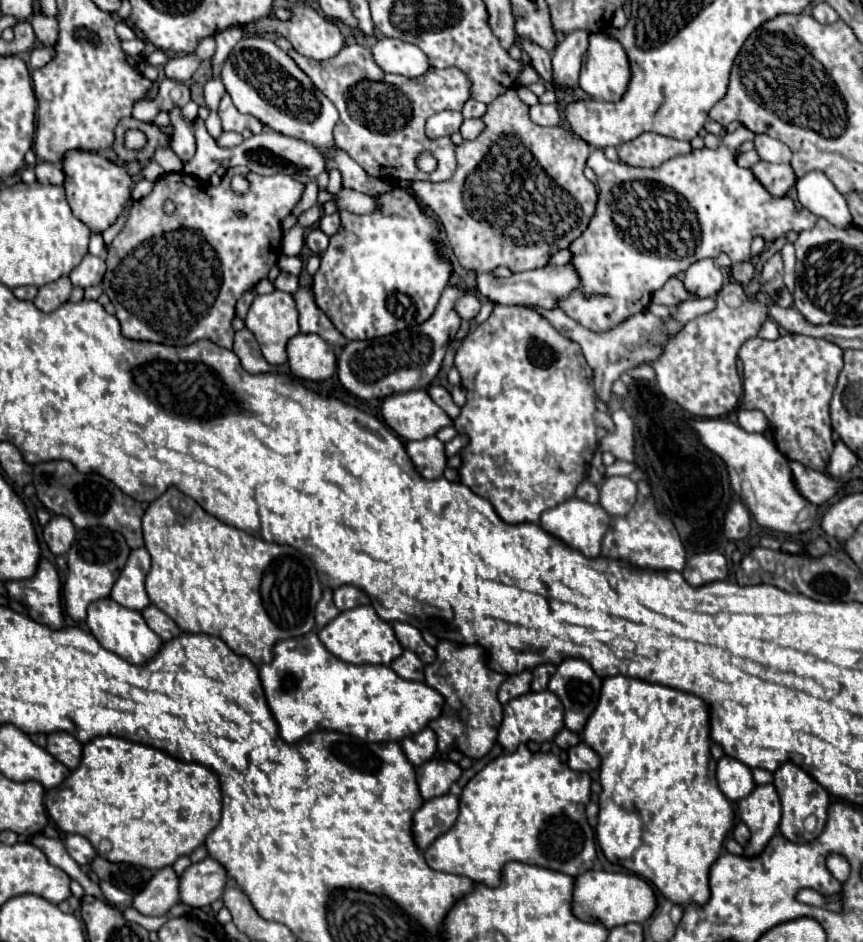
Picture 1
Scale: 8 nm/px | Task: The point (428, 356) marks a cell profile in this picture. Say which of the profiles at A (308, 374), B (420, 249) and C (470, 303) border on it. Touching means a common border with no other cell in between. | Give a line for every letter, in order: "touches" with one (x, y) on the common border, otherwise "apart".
A: touches (336, 367)
B: touches (404, 327)
C: touches (455, 310)

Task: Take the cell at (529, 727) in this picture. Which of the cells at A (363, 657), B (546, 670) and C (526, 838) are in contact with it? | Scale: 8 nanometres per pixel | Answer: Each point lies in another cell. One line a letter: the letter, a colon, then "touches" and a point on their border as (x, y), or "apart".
A: apart
B: touches (540, 691)
C: touches (517, 746)

